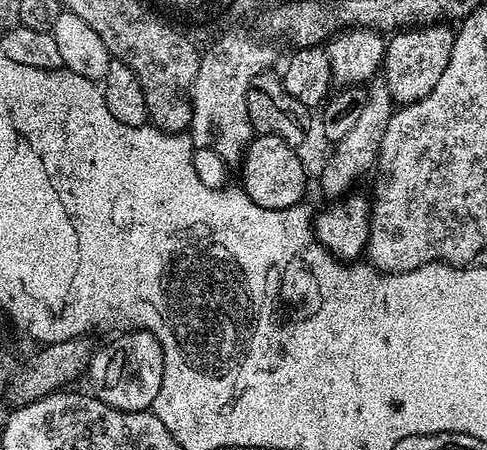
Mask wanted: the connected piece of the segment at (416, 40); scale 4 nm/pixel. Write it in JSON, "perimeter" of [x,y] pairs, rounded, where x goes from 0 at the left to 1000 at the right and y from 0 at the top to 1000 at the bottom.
{"perimeter":[[[860,56],[850,64],[828,64],[801,80],[791,104],[791,129],[782,140],[797,207],[809,224],[869,220],[906,180],[906,162],[922,144],[926,111],[934,98],[934,69],[910,56]]]}

